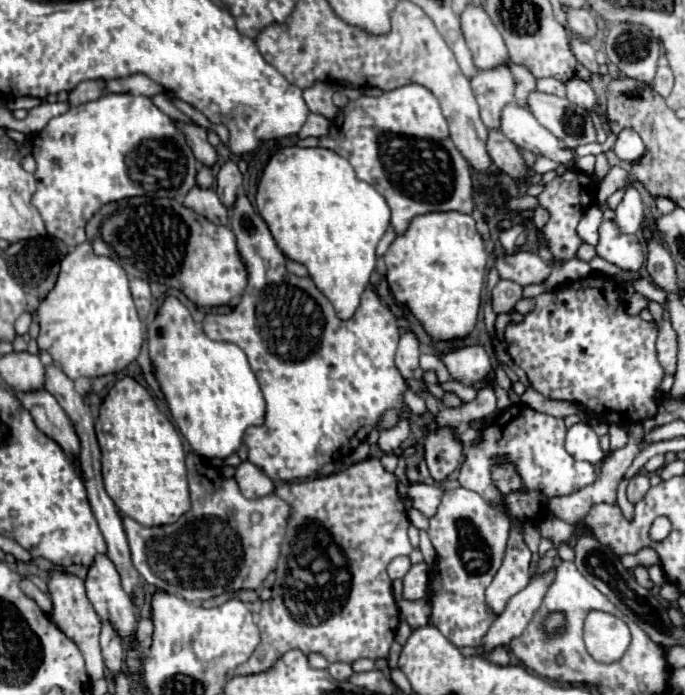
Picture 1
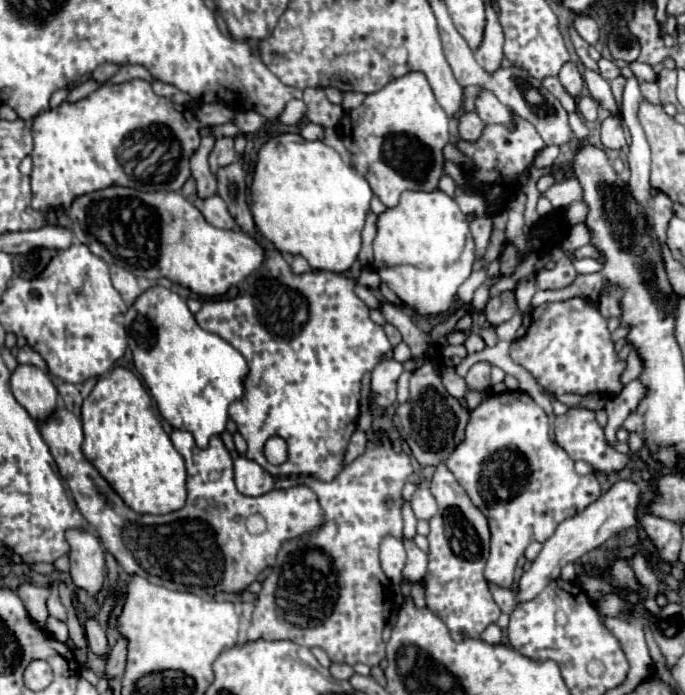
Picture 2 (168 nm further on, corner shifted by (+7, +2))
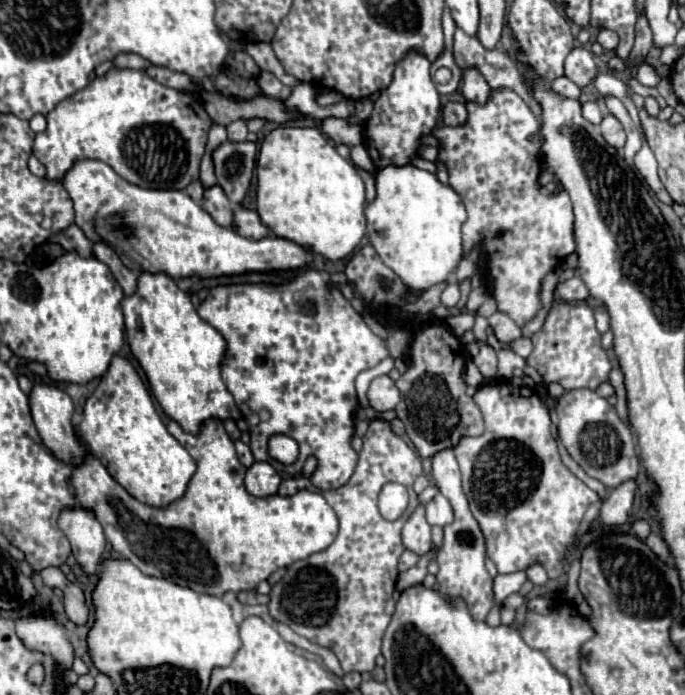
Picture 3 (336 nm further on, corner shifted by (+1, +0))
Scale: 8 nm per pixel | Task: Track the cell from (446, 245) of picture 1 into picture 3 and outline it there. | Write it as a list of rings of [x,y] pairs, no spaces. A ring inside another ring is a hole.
[[[387,166],[387,170],[379,170],[377,178],[377,198],[367,206],[367,236],[381,260],[403,280],[403,284],[413,294],[423,294],[435,284],[447,282],[453,278],[461,258],[463,258],[463,232],[461,224],[465,222],[465,206],[453,188],[441,184],[437,176],[419,170],[417,166],[403,166],[403,170],[395,170],[395,166]]]

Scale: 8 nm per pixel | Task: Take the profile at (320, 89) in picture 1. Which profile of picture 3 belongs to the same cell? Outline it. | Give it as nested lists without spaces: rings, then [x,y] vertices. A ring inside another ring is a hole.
[[[329,116],[323,120],[321,124],[321,130],[335,142],[343,142],[343,144],[349,144],[349,146],[357,146],[363,142],[363,136],[361,136],[361,126],[349,126],[347,120],[343,118],[335,118],[335,116]]]

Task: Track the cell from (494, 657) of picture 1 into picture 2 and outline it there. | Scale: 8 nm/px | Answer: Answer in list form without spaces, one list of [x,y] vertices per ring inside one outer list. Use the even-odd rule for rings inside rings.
[[[489,624],[489,626],[485,628],[485,632],[481,634],[481,638],[483,638],[485,642],[489,642],[489,644],[499,644],[499,642],[501,642],[501,636],[503,636],[503,632],[501,632],[501,628],[499,628],[497,624]]]

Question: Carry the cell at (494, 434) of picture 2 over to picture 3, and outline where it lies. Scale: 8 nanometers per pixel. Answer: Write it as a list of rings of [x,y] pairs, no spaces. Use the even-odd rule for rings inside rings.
[[[497,380],[495,384],[479,388],[473,400],[483,414],[485,432],[477,438],[463,438],[463,442],[455,446],[455,458],[461,468],[463,490],[469,498],[471,512],[487,540],[487,556],[495,562],[499,574],[525,570],[531,562],[539,560],[549,572],[549,578],[557,578],[565,566],[563,556],[567,546],[573,542],[587,508],[599,502],[599,494],[561,462],[557,442],[551,434],[549,410],[533,388],[511,386],[509,382]]]

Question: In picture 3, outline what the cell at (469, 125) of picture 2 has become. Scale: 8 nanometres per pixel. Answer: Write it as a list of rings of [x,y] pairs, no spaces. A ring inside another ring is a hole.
[[[449,102],[443,108],[443,124],[447,126],[463,126],[467,122],[467,108],[461,102]]]

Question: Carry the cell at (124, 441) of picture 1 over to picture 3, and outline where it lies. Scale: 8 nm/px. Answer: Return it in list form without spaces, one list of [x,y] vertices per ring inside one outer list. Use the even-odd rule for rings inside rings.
[[[115,356],[111,360],[111,370],[107,370],[107,374],[101,378],[99,386],[95,388],[95,392],[87,398],[85,408],[83,408],[83,422],[77,428],[79,436],[83,438],[83,442],[89,446],[89,450],[93,454],[99,454],[99,460],[103,462],[103,466],[107,468],[107,472],[139,502],[153,506],[153,508],[165,508],[171,502],[183,498],[187,484],[191,480],[191,476],[195,474],[195,460],[191,458],[191,454],[167,432],[165,424],[161,422],[151,394],[147,390],[147,386],[143,384],[143,380],[139,378],[137,370],[131,366],[129,360]]]

